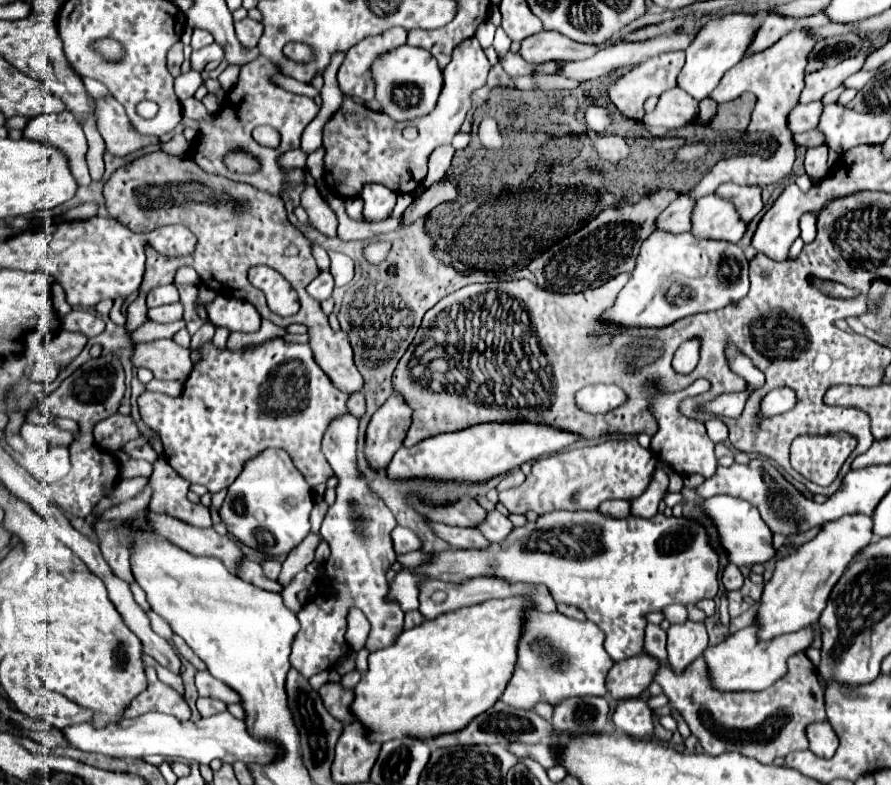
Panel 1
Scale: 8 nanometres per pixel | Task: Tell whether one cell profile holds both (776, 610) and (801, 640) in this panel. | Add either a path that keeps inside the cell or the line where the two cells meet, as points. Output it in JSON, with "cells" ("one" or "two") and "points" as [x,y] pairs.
{"cells":"two","points":[[755,624],[759,627],[758,637],[763,640],[773,639],[776,638],[778,635],[801,631],[803,628],[812,626]]}

